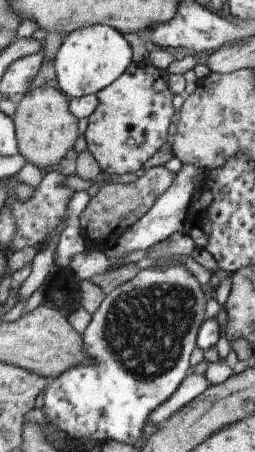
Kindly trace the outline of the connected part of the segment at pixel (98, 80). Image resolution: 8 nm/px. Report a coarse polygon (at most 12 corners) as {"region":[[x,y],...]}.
{"region":[[120,30],[71,32],[55,56],[68,99],[97,94],[133,62]]}

